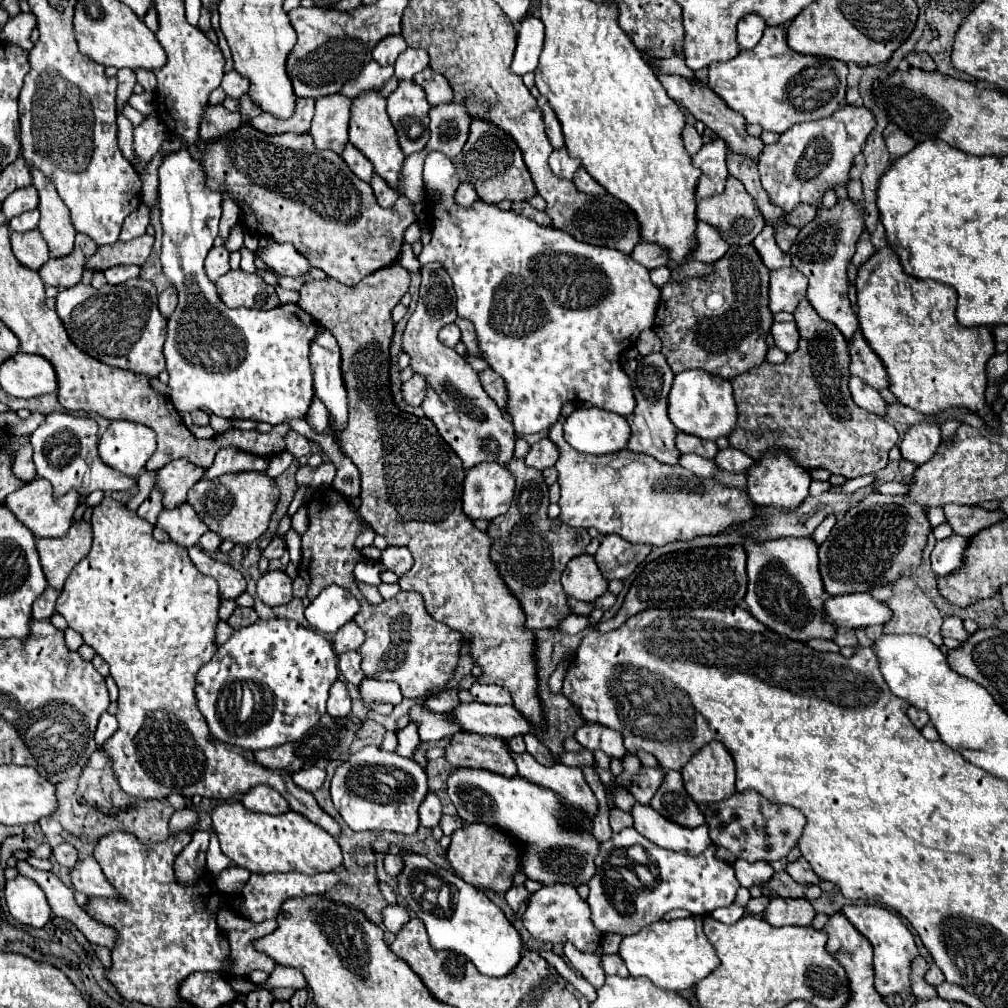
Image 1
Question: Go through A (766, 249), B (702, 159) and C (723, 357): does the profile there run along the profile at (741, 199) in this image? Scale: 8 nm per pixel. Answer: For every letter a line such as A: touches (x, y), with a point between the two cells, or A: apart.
A: touches (759, 233)
B: touches (718, 194)
C: touches (741, 245)

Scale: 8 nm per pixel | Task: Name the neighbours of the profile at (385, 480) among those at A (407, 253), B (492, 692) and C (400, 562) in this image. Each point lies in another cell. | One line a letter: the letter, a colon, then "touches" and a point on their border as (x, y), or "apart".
A: touches (403, 266)
B: touches (499, 686)
C: touches (410, 553)

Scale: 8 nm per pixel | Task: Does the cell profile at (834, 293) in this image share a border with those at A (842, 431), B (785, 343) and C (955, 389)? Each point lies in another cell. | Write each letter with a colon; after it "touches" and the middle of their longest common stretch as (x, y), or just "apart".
A: touches (825, 319)
B: apart
C: touches (857, 319)

